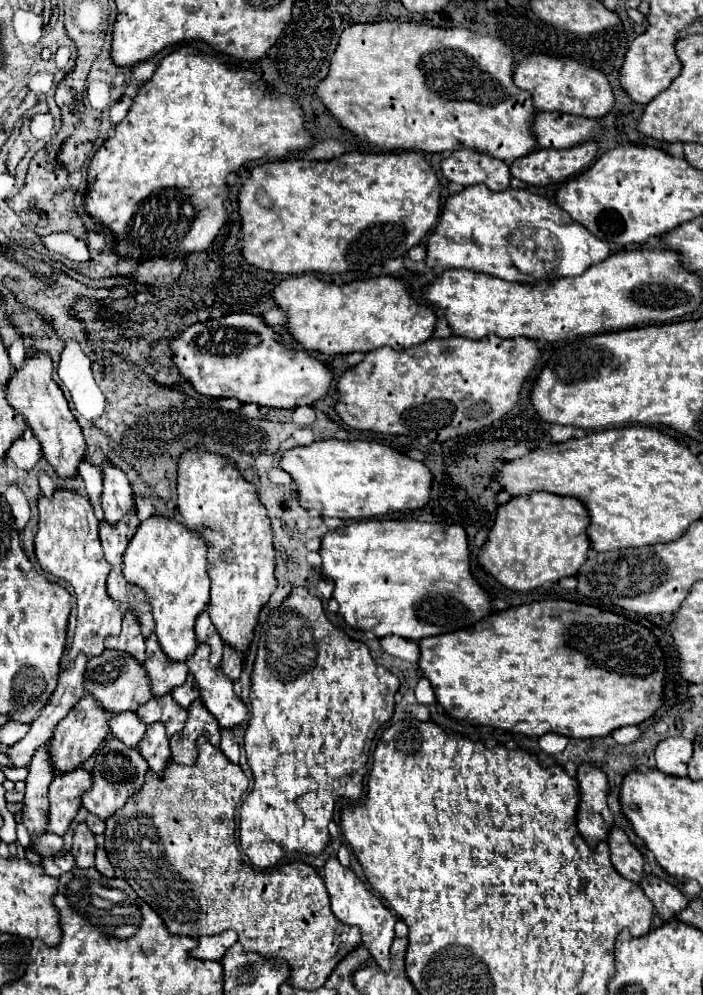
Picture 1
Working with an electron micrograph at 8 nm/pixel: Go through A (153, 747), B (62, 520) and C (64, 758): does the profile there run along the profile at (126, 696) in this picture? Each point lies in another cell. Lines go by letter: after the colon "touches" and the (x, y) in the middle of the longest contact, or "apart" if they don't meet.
A: apart
B: touches (96, 655)
C: touches (98, 704)

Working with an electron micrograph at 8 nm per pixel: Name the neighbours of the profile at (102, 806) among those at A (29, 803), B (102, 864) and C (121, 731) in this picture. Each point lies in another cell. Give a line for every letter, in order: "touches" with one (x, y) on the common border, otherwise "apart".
A: apart
B: apart
C: touches (122, 742)

